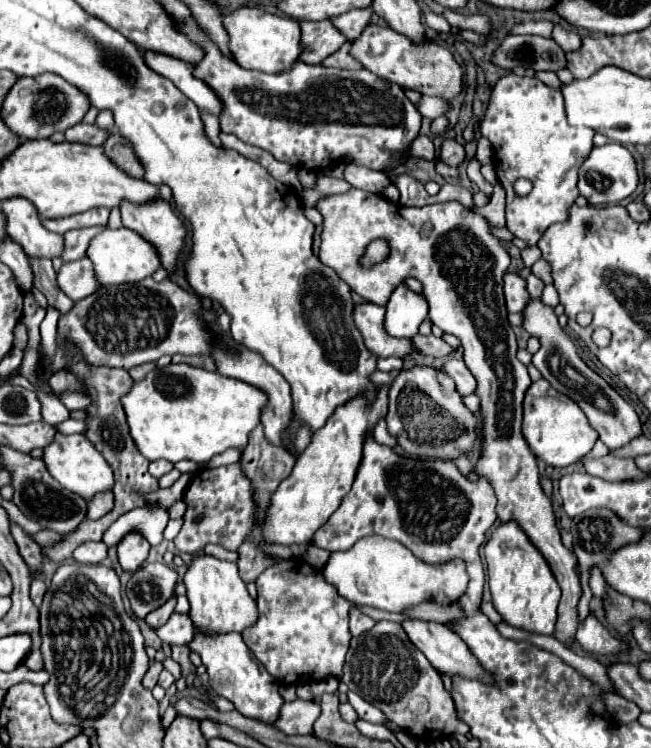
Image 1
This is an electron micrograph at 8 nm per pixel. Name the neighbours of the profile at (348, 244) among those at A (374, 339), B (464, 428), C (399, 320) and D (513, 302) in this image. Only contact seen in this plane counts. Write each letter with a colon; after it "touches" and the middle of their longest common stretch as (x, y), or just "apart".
A: touches (375, 304)
B: touches (479, 420)
C: touches (393, 291)
D: touches (503, 292)

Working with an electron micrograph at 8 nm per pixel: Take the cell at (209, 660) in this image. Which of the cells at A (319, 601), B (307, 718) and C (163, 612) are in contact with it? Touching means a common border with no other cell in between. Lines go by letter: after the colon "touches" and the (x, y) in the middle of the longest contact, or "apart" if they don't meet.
A: touches (258, 659)
B: touches (278, 714)
C: apart

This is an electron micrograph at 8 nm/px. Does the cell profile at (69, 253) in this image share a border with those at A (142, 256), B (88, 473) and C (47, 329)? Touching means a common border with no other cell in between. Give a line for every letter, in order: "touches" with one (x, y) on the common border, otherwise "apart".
A: touches (91, 240)
B: apart
C: apart

